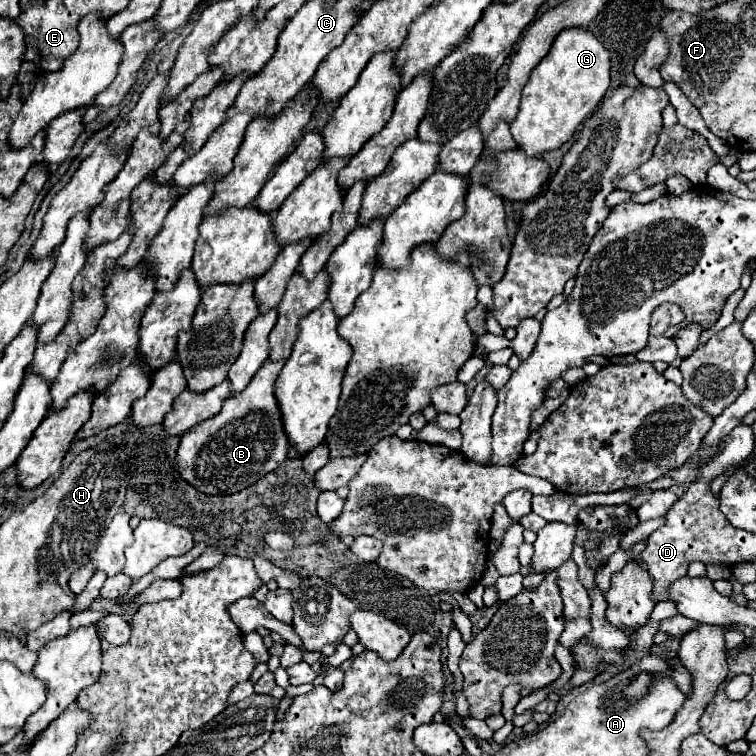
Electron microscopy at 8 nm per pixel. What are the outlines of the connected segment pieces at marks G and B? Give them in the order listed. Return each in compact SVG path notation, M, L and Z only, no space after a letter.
M565 28L553 40L549 56L531 72L523 88L519 114L511 122L511 134L529 156L563 146L577 126L589 118L605 96L611 78L609 50L585 28Z
M267 360L243 392L225 400L217 416L203 420L193 432L185 432L177 450L177 470L197 490L205 494L241 492L287 458L289 438L275 398L275 380L283 364L285 360Z

